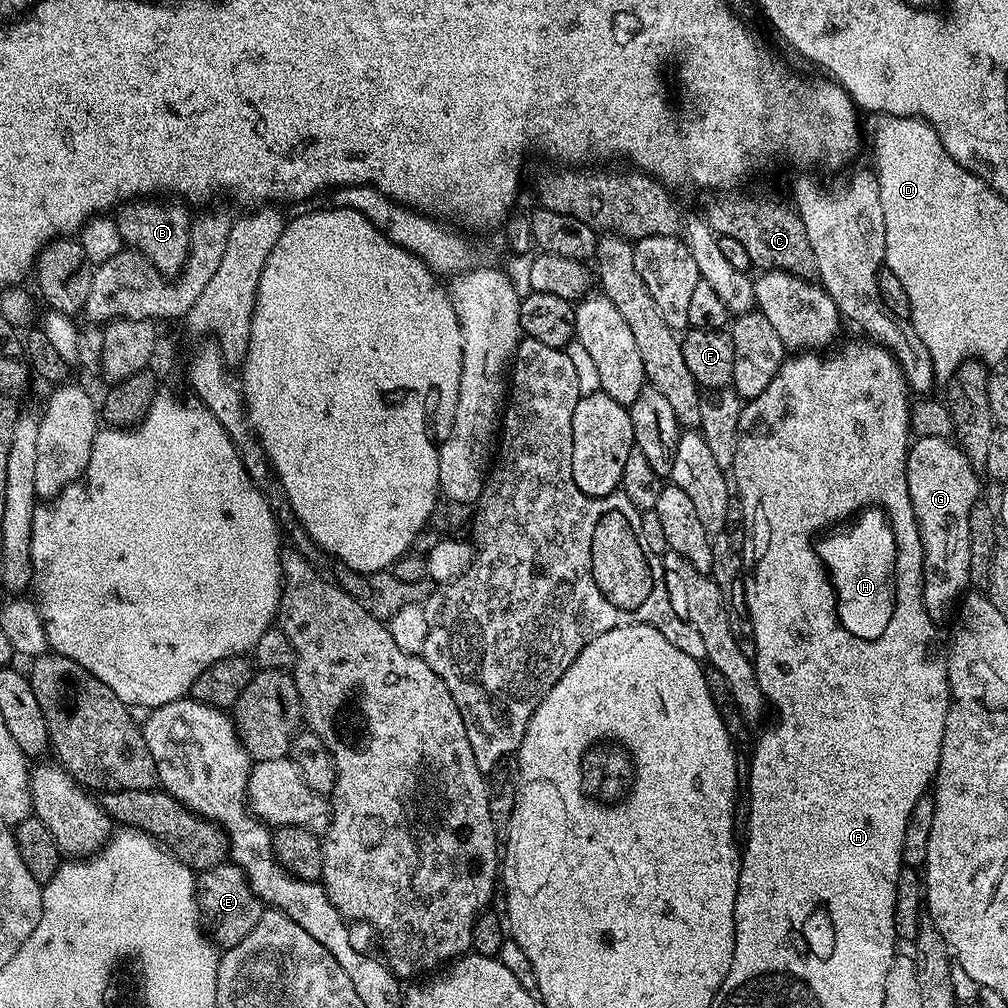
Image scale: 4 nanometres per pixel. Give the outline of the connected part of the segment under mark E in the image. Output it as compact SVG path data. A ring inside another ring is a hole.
M225 862L205 872L195 873L196 902L200 906L200 915L206 921L206 932L214 941L217 949L227 950L238 946L262 918L266 906L250 890L246 874L237 864Z

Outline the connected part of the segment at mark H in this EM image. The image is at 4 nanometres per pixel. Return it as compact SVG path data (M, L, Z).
M877 508L865 509L855 517L850 523L847 523L844 528L848 532L846 536L838 536L835 532L829 533L824 541L819 541L816 550L820 553L821 562L824 563L824 570L828 574L829 580L832 582L832 589L836 591L836 614L840 621L840 625L849 632L851 636L857 636L863 640L869 641L879 636L884 635L886 626L892 621L892 605L894 603L894 581L896 579L896 539L892 533L892 527L889 524L889 519L884 512Z

